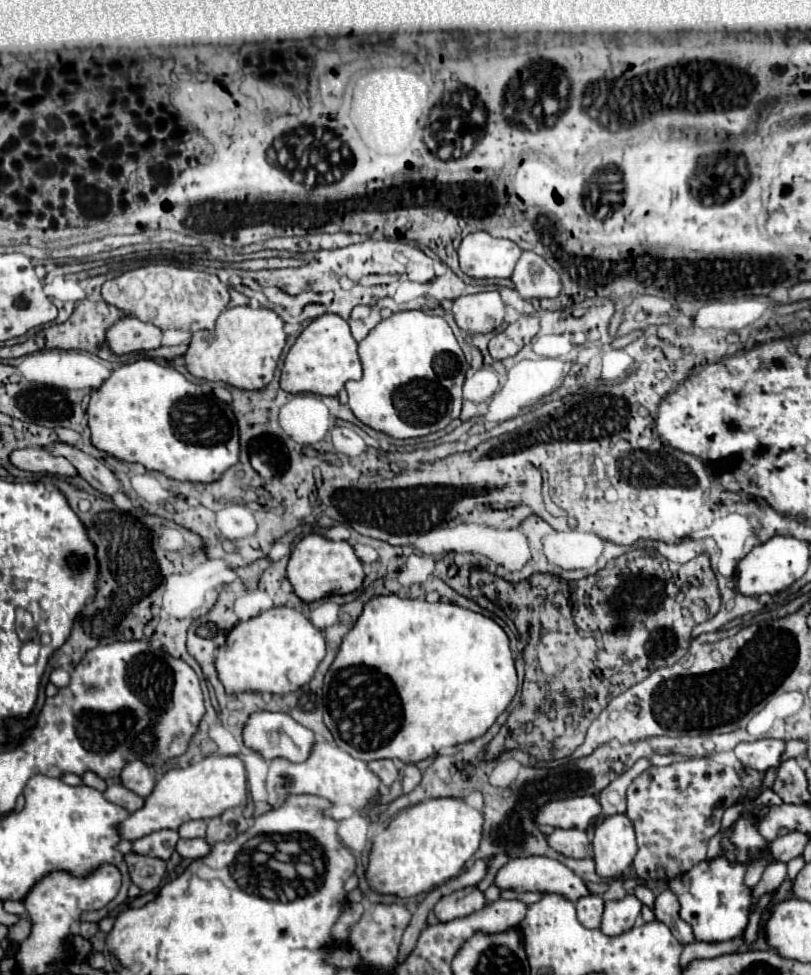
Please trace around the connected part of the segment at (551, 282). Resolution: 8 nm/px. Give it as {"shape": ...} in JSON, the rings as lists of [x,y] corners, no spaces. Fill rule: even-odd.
{"shape":[[[526,250],[516,262],[512,282],[524,300],[558,298],[562,294],[560,274],[538,254]]]}

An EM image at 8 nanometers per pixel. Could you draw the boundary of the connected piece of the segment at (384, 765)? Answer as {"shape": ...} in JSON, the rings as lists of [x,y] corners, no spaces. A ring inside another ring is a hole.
{"shape":[[[372,760],[366,766],[382,780],[384,786],[392,786],[392,782],[398,778],[398,768],[392,760]]]}

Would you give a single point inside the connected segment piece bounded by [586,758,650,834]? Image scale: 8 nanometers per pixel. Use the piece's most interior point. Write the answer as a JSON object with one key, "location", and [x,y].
{"location":[612,799]}

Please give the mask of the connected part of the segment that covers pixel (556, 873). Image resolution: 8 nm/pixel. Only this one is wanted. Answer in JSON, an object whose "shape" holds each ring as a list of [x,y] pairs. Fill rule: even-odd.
{"shape":[[[530,856],[530,858],[514,858],[504,864],[494,878],[494,886],[500,890],[514,890],[514,892],[556,892],[568,900],[578,900],[580,896],[588,896],[588,888],[584,880],[580,880],[572,870],[568,870],[558,860],[546,856]]]}

